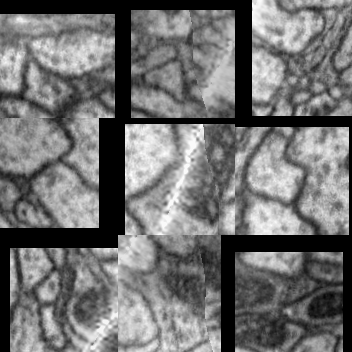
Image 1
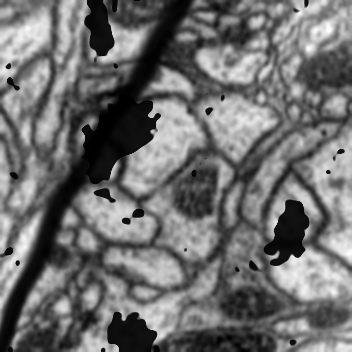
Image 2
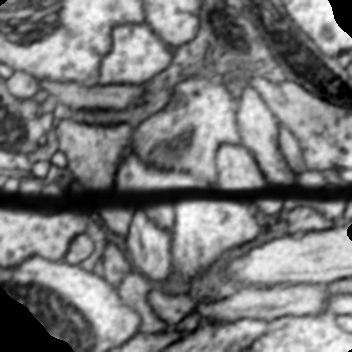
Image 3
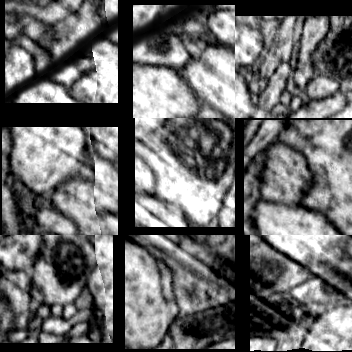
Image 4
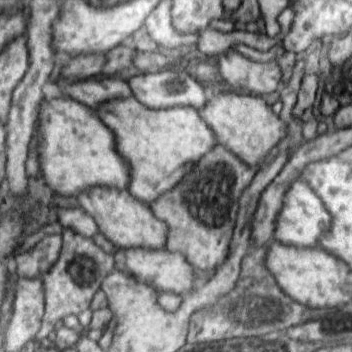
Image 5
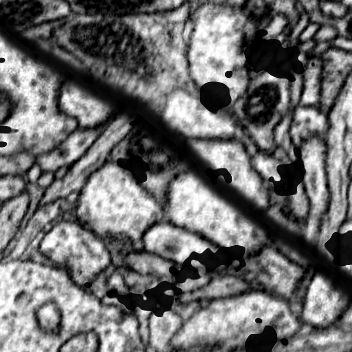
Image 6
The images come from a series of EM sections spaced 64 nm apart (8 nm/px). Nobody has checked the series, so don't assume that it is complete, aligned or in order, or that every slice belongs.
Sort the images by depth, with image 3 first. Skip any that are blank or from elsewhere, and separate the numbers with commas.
3, 2, 5, 4, 6, 1

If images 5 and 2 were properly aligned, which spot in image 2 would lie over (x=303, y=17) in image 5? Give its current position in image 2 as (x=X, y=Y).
(x=284, y=7)

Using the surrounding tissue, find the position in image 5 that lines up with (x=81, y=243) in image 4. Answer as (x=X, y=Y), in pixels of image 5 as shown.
(x=100, y=255)

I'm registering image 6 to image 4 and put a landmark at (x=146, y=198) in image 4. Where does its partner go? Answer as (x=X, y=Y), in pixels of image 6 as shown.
(x=189, y=130)

